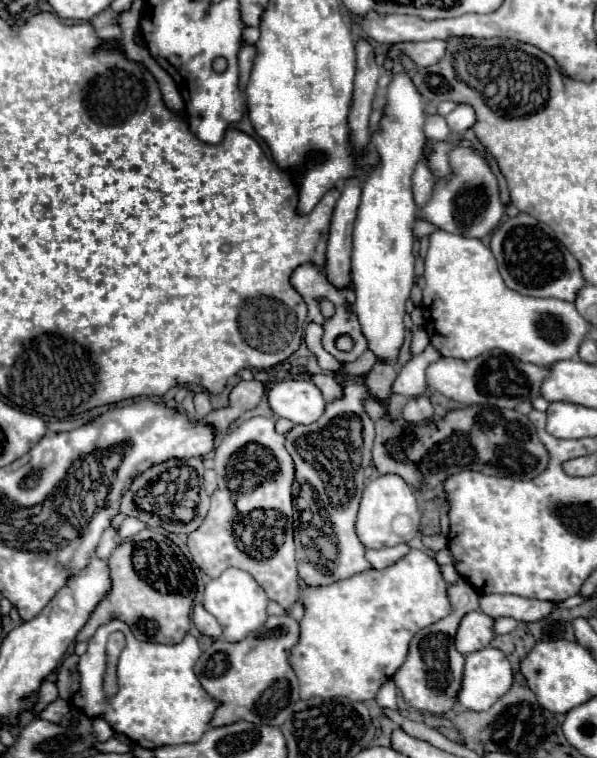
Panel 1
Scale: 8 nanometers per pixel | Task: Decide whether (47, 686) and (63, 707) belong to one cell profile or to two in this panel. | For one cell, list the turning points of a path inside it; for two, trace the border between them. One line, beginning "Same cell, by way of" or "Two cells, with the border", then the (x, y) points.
Two cells, with the border (38, 717), (38, 715), (41, 713), (41, 710), (43, 710), (43, 708), (45, 708), (47, 704), (50, 704), (51, 702), (60, 699)

